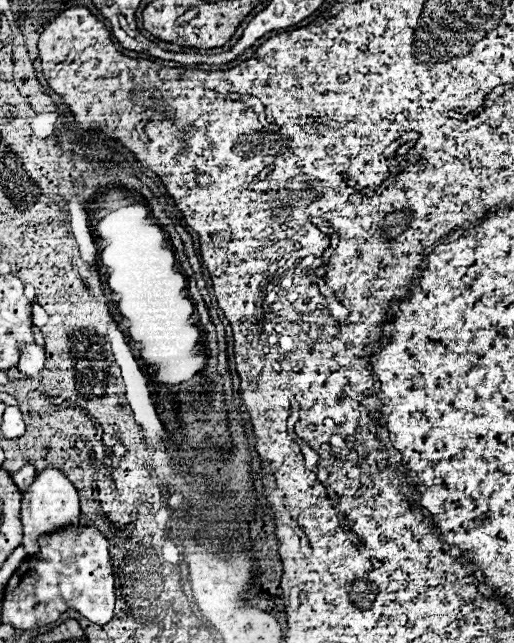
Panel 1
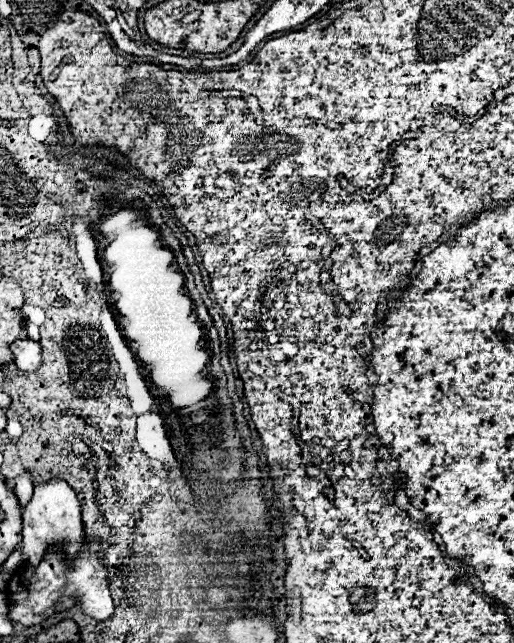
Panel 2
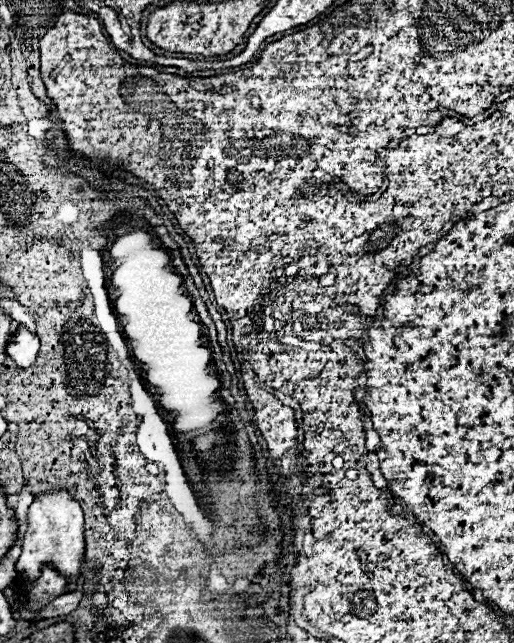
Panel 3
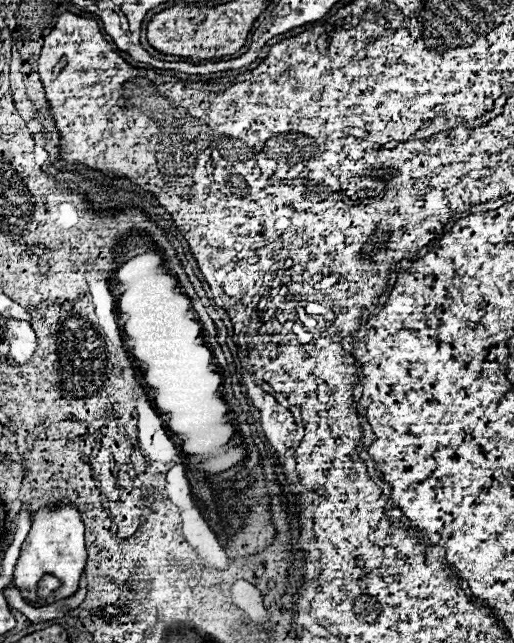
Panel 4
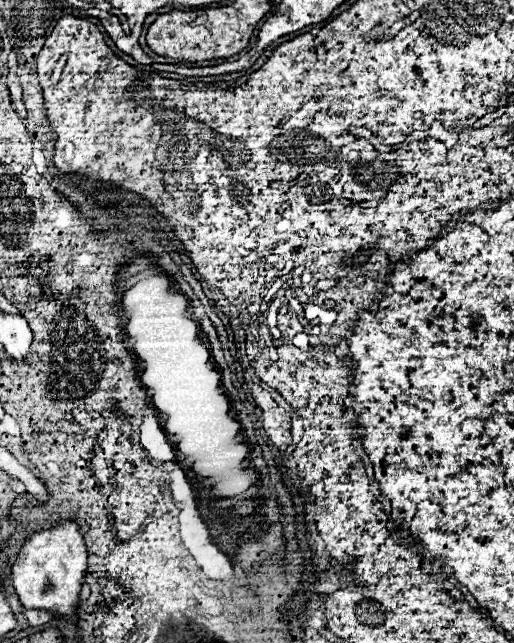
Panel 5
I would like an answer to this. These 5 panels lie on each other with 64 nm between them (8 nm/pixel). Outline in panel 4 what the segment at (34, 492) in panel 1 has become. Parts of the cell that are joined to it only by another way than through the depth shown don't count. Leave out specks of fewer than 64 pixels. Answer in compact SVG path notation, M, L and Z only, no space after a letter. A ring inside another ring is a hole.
M60 504L54 508L40 508L32 516L32 528L22 544L20 558L14 570L14 586L20 588L24 600L32 606L40 606L36 598L36 584L44 574L52 574L62 582L60 592L48 596L46 604L70 598L78 590L78 580L86 566L86 544L84 544L84 524L80 512L74 504Z

